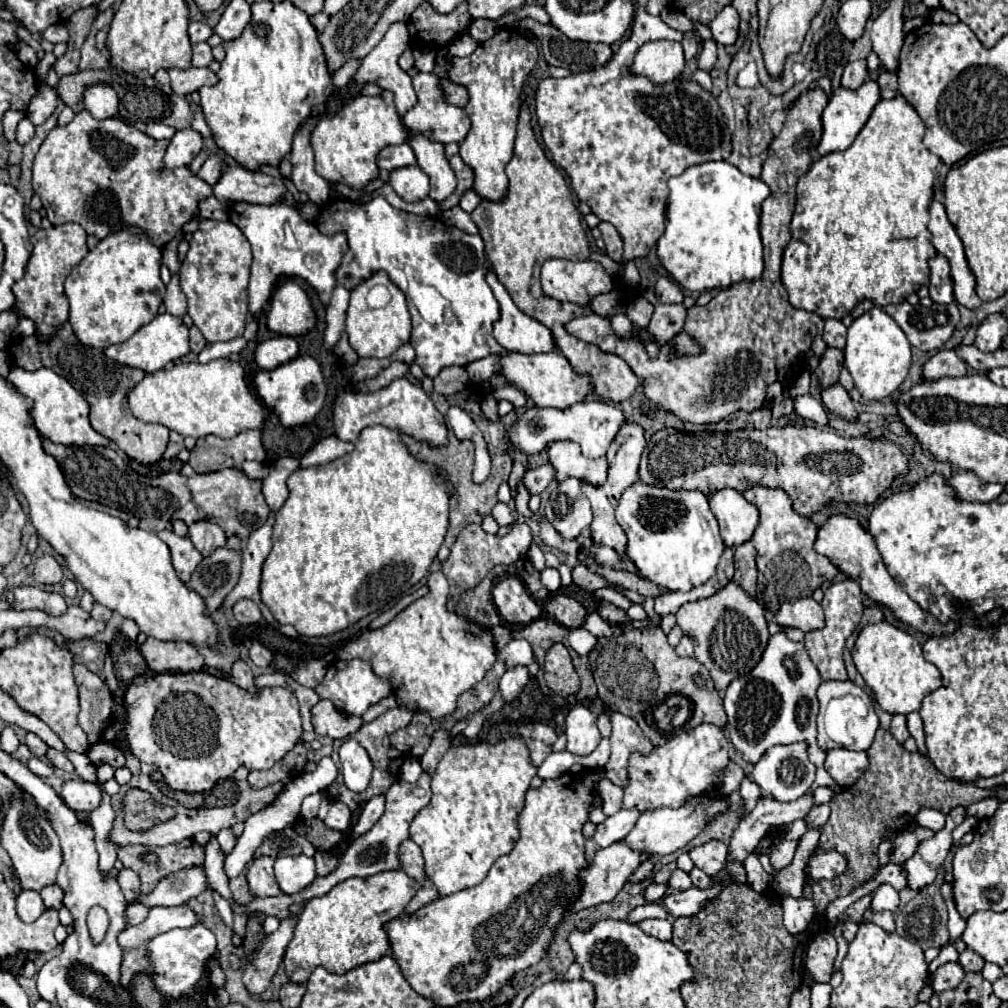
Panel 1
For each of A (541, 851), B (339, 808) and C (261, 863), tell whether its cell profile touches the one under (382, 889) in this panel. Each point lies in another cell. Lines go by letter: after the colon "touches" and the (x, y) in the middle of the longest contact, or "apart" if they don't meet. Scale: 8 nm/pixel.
A: touches (386, 932)
B: apart
C: apart

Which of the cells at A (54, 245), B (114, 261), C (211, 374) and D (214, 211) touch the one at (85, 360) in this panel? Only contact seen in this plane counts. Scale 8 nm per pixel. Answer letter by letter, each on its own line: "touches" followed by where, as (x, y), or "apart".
A: touches (52, 335)
B: touches (81, 341)
C: touches (139, 418)
D: apart

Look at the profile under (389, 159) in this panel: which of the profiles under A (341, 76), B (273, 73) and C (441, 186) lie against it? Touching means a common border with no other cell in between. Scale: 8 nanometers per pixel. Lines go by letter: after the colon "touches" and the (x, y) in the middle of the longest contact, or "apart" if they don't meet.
A: apart
B: apart
C: touches (413, 151)

